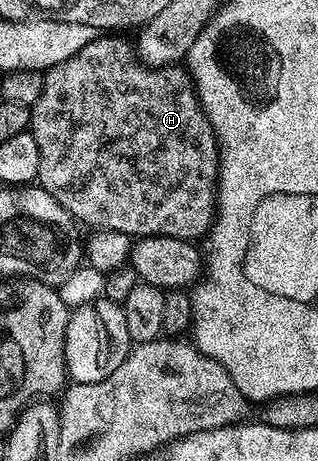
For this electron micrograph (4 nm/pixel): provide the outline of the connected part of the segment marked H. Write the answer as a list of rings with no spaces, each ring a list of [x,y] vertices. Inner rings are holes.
[[[97,37],[85,45],[85,49],[73,53],[73,57],[47,68],[41,85],[41,97],[37,97],[35,104],[30,107],[29,130],[33,141],[37,141],[39,154],[38,186],[44,187],[75,220],[80,224],[88,223],[91,229],[116,231],[132,237],[164,235],[188,241],[202,240],[210,230],[217,206],[217,144],[211,123],[203,116],[190,76],[182,66],[148,69],[138,65],[133,56],[132,44],[130,47],[125,40],[115,38],[119,37]]]

